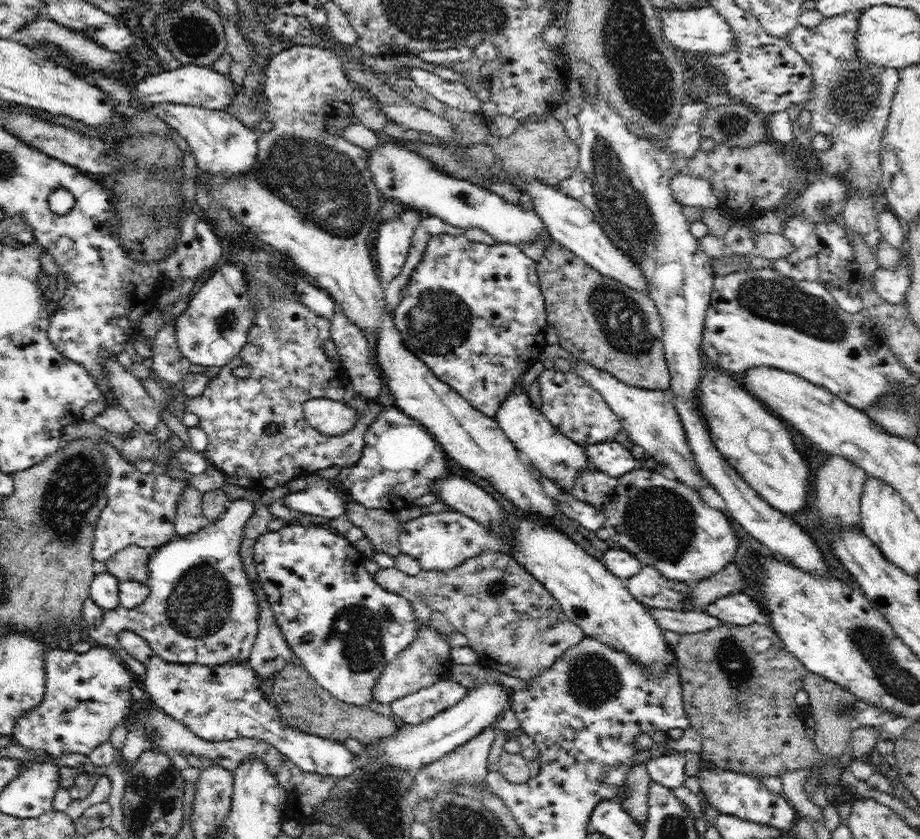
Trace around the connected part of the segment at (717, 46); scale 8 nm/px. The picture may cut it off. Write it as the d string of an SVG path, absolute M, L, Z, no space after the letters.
M666 5L656 8L659 11L664 33L664 42L668 47L680 48L682 52L695 52L695 54L722 54L728 50L734 50L736 37L730 29L730 25L722 15L714 11L714 7L703 5L697 8L677 8Z

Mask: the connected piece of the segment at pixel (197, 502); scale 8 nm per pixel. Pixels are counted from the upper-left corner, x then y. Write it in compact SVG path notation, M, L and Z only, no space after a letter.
M188 486L178 496L175 514L175 531L178 536L194 534L206 525L204 513L202 513L202 496L202 492Z

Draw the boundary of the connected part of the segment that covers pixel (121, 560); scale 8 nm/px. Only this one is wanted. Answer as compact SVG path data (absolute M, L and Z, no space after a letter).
M130 544L113 554L105 562L108 572L118 578L119 582L137 580L147 584L148 582L148 558L152 550Z

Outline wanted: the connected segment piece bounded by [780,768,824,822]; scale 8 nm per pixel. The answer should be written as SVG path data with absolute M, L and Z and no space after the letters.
M812 768L787 771L780 776L782 779L784 799L806 820L820 820L823 822L823 809L819 808L808 798L804 786L812 778Z

